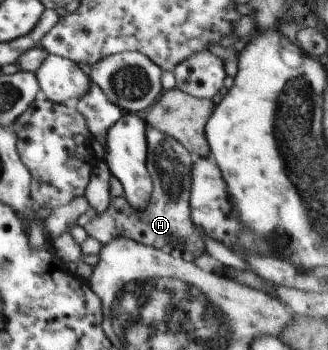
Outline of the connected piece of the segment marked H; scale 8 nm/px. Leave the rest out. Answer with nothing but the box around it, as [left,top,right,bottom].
[76,127,206,260]

